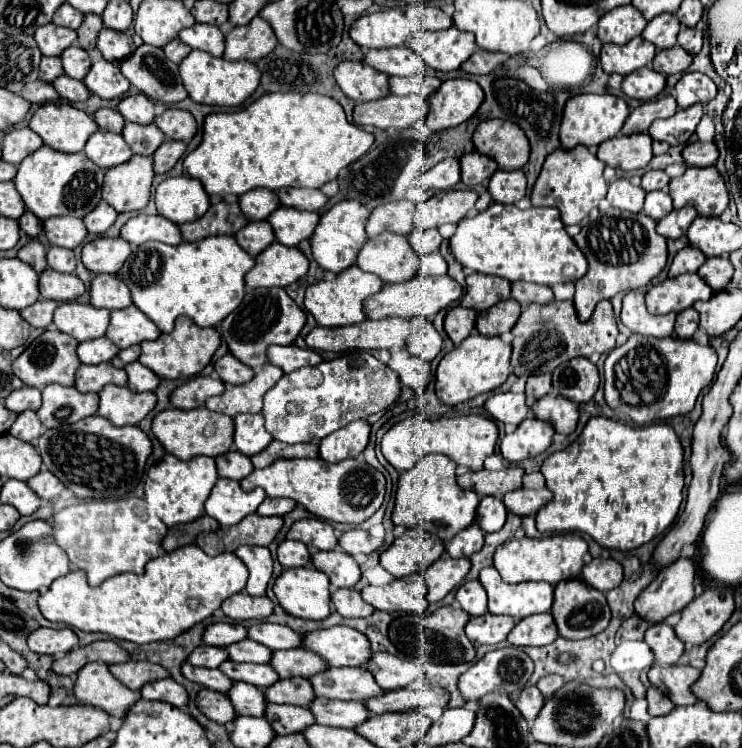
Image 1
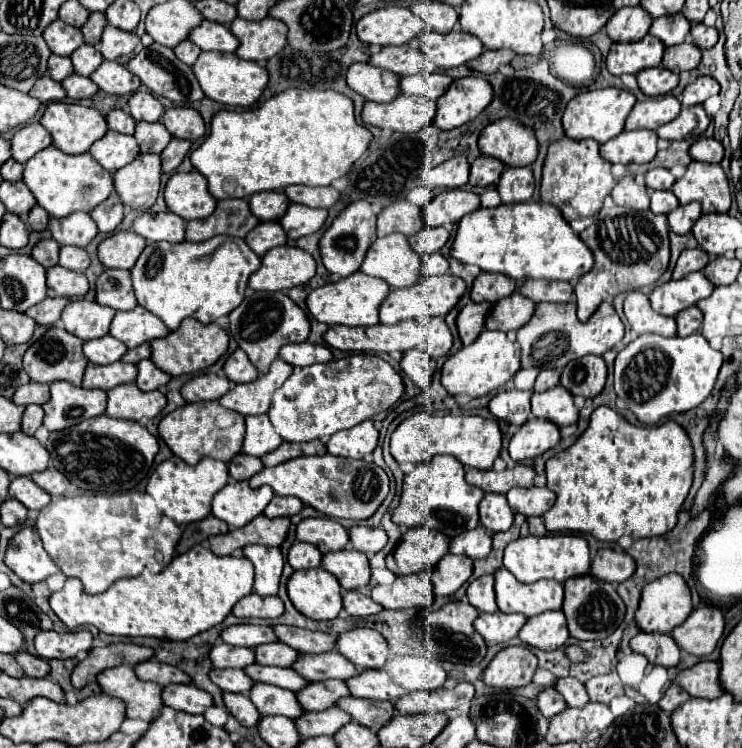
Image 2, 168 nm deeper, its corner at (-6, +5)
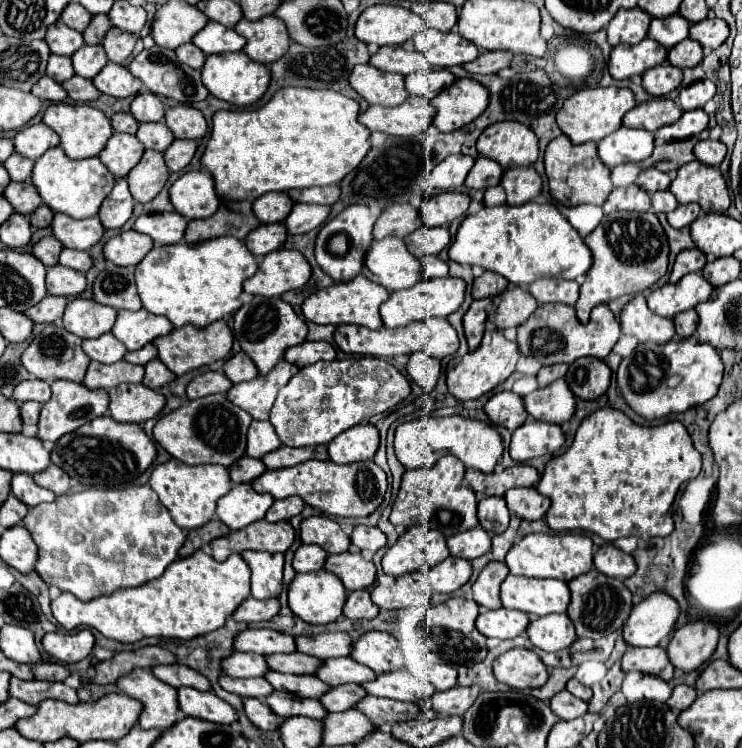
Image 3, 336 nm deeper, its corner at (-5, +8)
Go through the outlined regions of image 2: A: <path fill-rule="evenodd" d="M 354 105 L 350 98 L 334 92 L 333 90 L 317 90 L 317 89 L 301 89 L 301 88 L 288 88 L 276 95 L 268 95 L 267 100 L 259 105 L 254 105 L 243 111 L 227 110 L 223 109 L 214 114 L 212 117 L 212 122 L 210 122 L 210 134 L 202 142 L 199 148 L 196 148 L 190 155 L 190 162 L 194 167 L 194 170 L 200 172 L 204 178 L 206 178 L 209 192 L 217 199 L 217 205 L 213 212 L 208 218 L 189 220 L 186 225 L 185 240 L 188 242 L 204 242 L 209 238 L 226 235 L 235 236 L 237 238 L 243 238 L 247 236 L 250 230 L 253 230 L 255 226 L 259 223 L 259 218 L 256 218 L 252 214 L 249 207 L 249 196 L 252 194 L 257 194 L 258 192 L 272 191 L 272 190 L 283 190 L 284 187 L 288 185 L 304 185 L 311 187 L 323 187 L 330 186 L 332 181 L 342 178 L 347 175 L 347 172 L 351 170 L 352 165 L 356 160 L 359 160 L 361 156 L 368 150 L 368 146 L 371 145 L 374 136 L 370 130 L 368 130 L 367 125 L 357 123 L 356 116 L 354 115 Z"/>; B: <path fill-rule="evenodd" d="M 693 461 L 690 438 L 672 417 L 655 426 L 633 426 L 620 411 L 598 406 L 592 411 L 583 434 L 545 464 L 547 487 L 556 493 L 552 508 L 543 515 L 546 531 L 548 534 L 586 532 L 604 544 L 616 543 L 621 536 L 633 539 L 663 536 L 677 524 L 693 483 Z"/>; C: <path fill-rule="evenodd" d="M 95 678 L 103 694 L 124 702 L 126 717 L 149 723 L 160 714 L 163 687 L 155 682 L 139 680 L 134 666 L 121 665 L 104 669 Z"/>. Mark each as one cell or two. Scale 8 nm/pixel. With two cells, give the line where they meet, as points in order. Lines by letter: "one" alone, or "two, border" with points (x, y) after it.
A: two, border (247, 198), (245, 196), (227, 197), (217, 200)
B: one
C: one

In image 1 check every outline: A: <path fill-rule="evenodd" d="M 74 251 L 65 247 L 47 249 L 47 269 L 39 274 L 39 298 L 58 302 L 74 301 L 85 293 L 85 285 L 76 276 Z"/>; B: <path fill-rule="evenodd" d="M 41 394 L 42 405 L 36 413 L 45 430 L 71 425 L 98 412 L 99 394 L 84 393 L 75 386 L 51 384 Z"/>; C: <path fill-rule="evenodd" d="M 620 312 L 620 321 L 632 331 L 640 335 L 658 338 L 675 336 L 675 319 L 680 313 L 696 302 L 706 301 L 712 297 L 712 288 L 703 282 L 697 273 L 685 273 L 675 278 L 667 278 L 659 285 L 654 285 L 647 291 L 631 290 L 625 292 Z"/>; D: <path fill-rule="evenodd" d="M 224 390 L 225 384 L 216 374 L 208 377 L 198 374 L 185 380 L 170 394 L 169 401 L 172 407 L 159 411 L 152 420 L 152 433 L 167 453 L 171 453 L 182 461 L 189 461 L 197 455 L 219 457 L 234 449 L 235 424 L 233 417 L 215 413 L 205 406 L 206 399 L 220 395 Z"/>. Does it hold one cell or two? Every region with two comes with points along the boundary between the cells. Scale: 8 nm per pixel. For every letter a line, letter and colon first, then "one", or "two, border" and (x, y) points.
A: two, border (47, 268), (53, 268), (57, 272), (74, 273)
B: one
C: two, border (645, 291), (644, 303), (652, 314), (670, 312), (676, 314)
D: two, border (204, 406), (189, 409), (172, 407)

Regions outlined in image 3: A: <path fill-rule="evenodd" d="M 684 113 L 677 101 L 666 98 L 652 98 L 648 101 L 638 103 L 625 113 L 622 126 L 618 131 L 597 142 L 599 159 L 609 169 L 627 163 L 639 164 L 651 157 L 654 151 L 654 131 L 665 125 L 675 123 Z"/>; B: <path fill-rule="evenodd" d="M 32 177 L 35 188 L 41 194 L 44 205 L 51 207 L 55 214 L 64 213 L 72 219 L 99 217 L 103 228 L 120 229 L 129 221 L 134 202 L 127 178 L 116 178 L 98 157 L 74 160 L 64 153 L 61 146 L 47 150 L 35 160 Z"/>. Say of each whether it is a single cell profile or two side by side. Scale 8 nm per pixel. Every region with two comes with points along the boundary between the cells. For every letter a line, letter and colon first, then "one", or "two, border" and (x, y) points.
A: two, border (622, 126), (643, 128), (652, 132)
B: two, border (116, 178), (112, 189), (104, 197), (98, 209), (98, 215)

